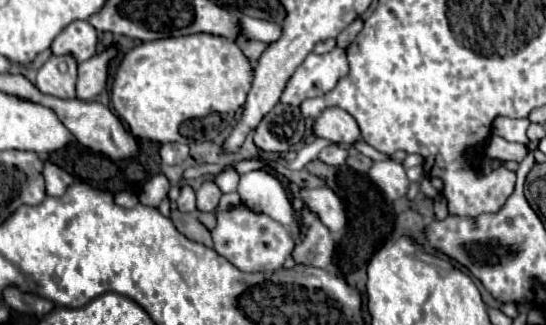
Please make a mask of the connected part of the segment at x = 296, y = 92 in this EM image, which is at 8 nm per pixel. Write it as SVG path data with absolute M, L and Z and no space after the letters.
M336 46L328 54L310 52L286 82L280 102L288 106L300 106L306 98L324 96L346 74L348 74L348 62L344 48Z

